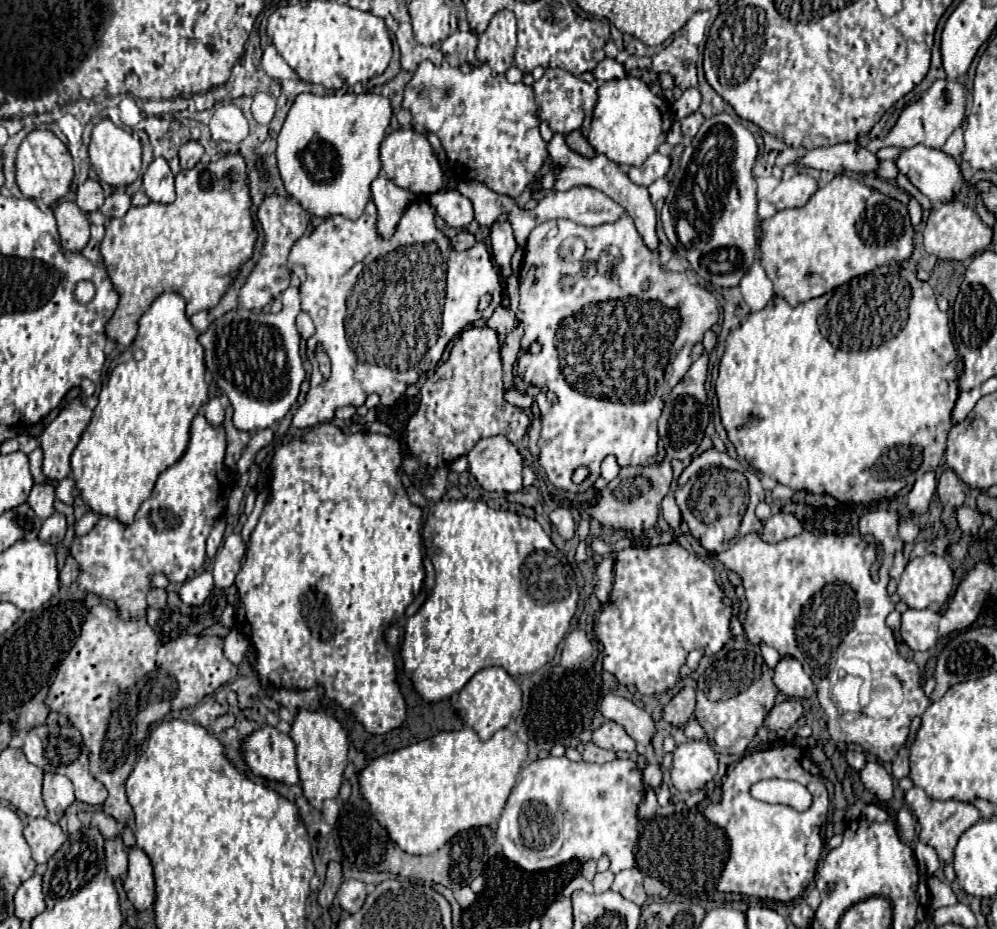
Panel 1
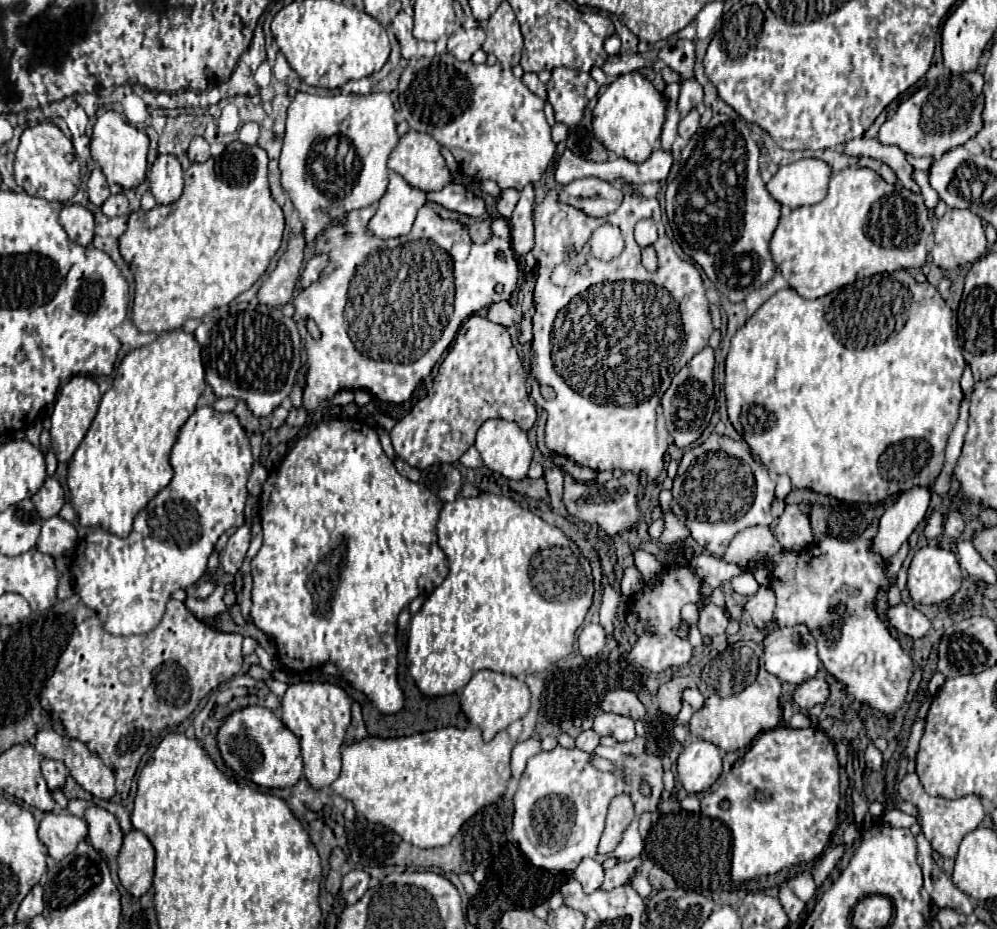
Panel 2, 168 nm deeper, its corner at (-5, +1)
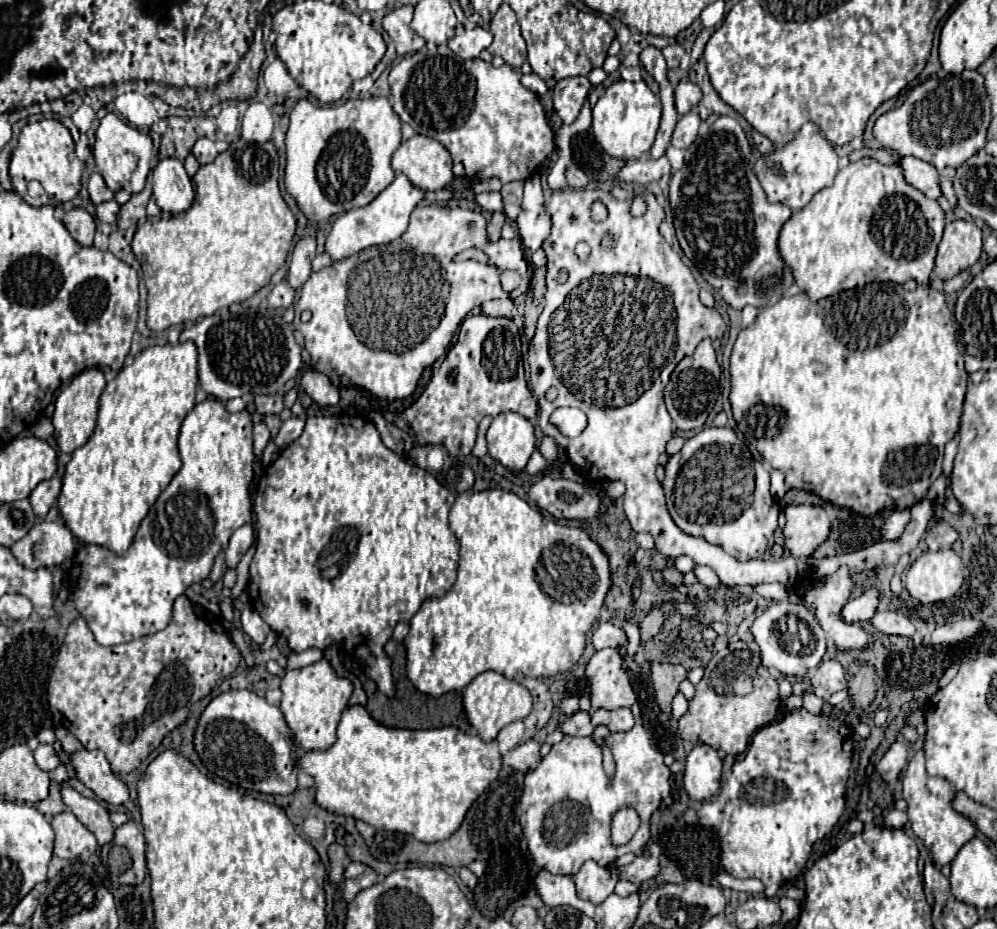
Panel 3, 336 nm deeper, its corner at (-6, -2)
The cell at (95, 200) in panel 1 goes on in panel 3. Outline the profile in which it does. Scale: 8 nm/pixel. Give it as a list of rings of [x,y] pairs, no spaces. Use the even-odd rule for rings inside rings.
[[[92,173],[92,175],[90,175],[88,193],[90,193],[90,199],[92,199],[94,205],[100,205],[100,203],[104,203],[104,201],[114,199],[114,191],[108,189],[108,185],[104,183],[104,179],[102,179],[100,173]]]

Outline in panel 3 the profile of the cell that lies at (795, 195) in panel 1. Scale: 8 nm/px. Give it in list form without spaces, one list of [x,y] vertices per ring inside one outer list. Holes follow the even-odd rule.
[[[806,123],[794,135],[792,141],[788,141],[786,145],[776,145],[776,149],[772,153],[762,155],[754,163],[754,173],[756,173],[770,203],[790,203],[788,207],[792,211],[800,211],[802,207],[806,207],[810,203],[810,199],[814,197],[814,193],[818,189],[832,185],[832,181],[838,173],[838,155],[834,151],[834,147],[830,145],[830,141],[824,139],[824,135],[816,127],[816,123]],[[798,135],[802,135],[802,141],[798,141]],[[774,163],[780,163],[786,173],[774,175],[772,173]]]

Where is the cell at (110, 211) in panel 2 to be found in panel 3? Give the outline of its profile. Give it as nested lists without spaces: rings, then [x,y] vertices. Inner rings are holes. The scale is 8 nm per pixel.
[[[112,199],[112,201],[106,201],[106,203],[100,203],[96,207],[96,217],[102,221],[102,223],[114,223],[116,221],[116,215],[118,215],[118,209],[120,205]]]

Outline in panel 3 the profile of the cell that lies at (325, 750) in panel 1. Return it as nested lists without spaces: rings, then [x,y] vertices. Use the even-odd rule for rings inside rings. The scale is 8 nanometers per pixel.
[[[320,659],[308,667],[302,669],[288,669],[282,677],[282,703],[280,711],[294,733],[294,739],[298,739],[298,745],[304,751],[314,749],[328,749],[334,743],[334,733],[342,715],[342,709],[346,709],[348,699],[352,695],[352,683],[346,677],[336,675],[334,667]]]

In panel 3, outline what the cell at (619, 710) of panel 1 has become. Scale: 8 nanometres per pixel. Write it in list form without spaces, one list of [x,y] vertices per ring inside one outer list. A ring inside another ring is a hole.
[[[616,649],[596,651],[586,665],[586,677],[590,681],[590,701],[594,709],[632,707],[636,701],[622,657]]]

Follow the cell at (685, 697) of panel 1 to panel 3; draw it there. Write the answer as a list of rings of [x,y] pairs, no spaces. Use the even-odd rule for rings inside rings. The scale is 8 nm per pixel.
[[[652,661],[650,663],[650,679],[656,691],[658,707],[670,715],[672,699],[678,693],[678,685],[686,679],[686,669],[680,663],[666,663],[666,661]]]

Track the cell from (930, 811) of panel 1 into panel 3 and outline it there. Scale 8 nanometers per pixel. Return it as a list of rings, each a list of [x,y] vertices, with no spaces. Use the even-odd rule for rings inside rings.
[[[924,749],[914,751],[912,759],[908,761],[906,775],[902,779],[904,781],[904,799],[908,803],[908,819],[912,823],[914,835],[918,839],[922,839],[922,843],[928,847],[932,859],[938,865],[948,865],[956,857],[960,847],[976,835],[976,827],[972,825],[972,821],[968,817],[964,817],[952,809],[952,803],[950,803],[954,797],[952,785],[942,777],[930,777],[926,773],[924,765],[926,765]]]

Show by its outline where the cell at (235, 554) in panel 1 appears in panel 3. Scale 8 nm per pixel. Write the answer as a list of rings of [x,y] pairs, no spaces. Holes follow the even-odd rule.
[[[248,523],[248,525],[242,525],[238,527],[232,537],[230,537],[230,545],[228,549],[224,551],[226,553],[226,565],[230,569],[234,569],[238,565],[238,561],[242,559],[242,555],[248,551],[248,547],[252,545],[254,541],[254,527]]]

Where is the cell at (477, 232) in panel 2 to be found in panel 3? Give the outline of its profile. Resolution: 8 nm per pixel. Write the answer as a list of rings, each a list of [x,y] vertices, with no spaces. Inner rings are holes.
[[[496,211],[496,213],[490,217],[490,223],[488,223],[488,237],[490,237],[490,241],[498,241],[498,239],[500,239],[500,231],[502,231],[504,221],[506,221],[504,211]]]

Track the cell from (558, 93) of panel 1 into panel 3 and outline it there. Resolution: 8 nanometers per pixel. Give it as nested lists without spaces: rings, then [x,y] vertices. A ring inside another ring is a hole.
[[[584,75],[568,77],[568,79],[562,79],[556,83],[553,110],[560,117],[562,123],[568,125],[578,117],[580,107],[588,95],[588,87],[592,87],[592,85],[590,85],[588,77],[584,77]]]

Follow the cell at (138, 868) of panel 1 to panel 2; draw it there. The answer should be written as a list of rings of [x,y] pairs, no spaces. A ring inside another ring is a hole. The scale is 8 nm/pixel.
[[[131,830],[125,834],[123,848],[117,856],[119,864],[119,880],[127,892],[135,898],[141,898],[149,892],[153,884],[155,870],[155,850],[151,842],[139,830]]]

